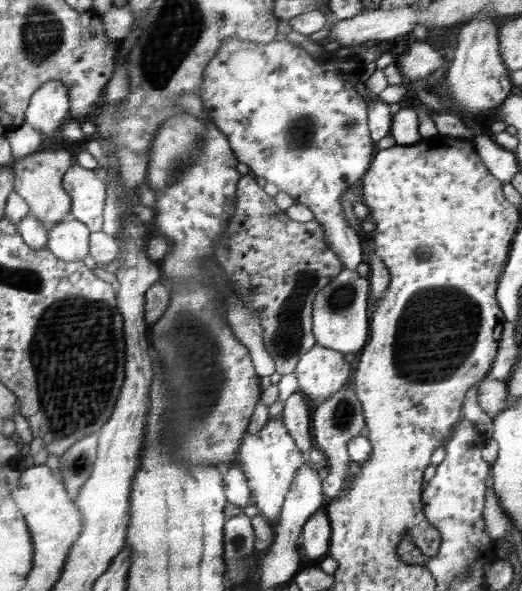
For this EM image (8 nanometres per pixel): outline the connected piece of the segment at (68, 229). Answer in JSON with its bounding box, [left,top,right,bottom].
[46,220,90,262]

